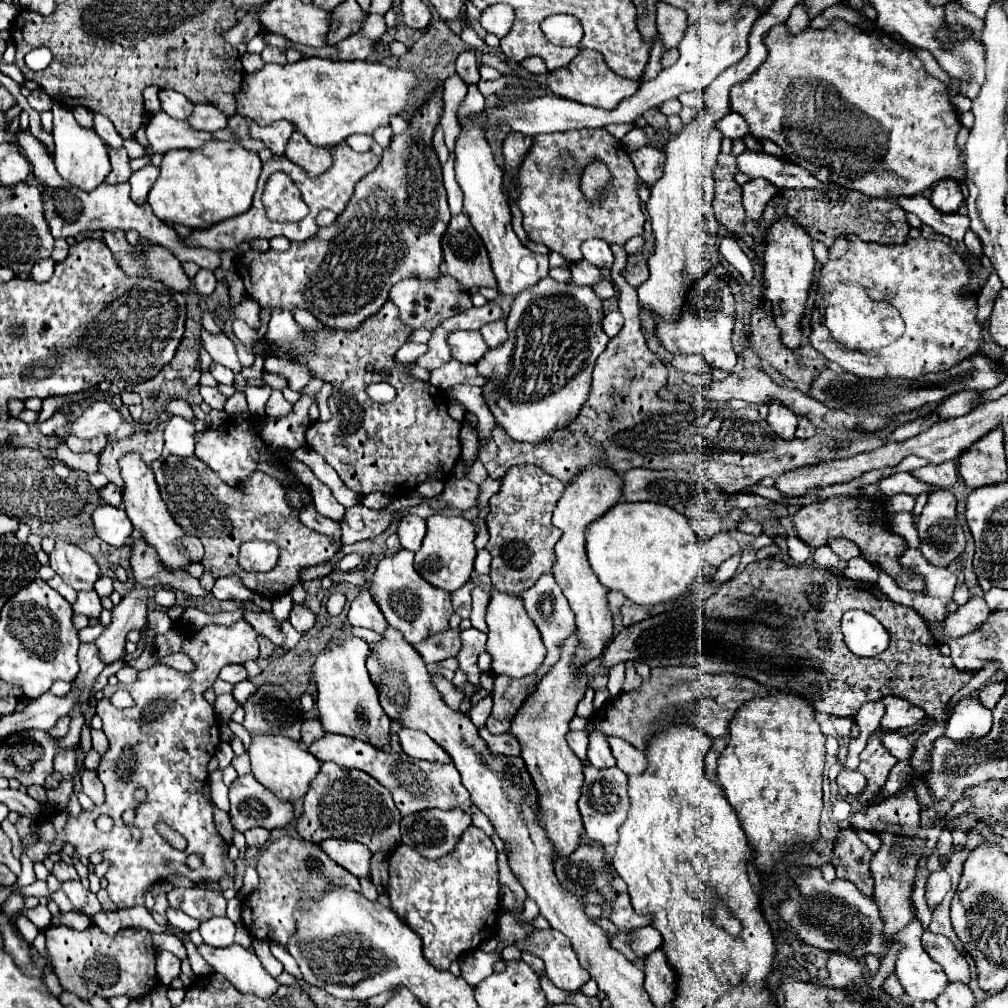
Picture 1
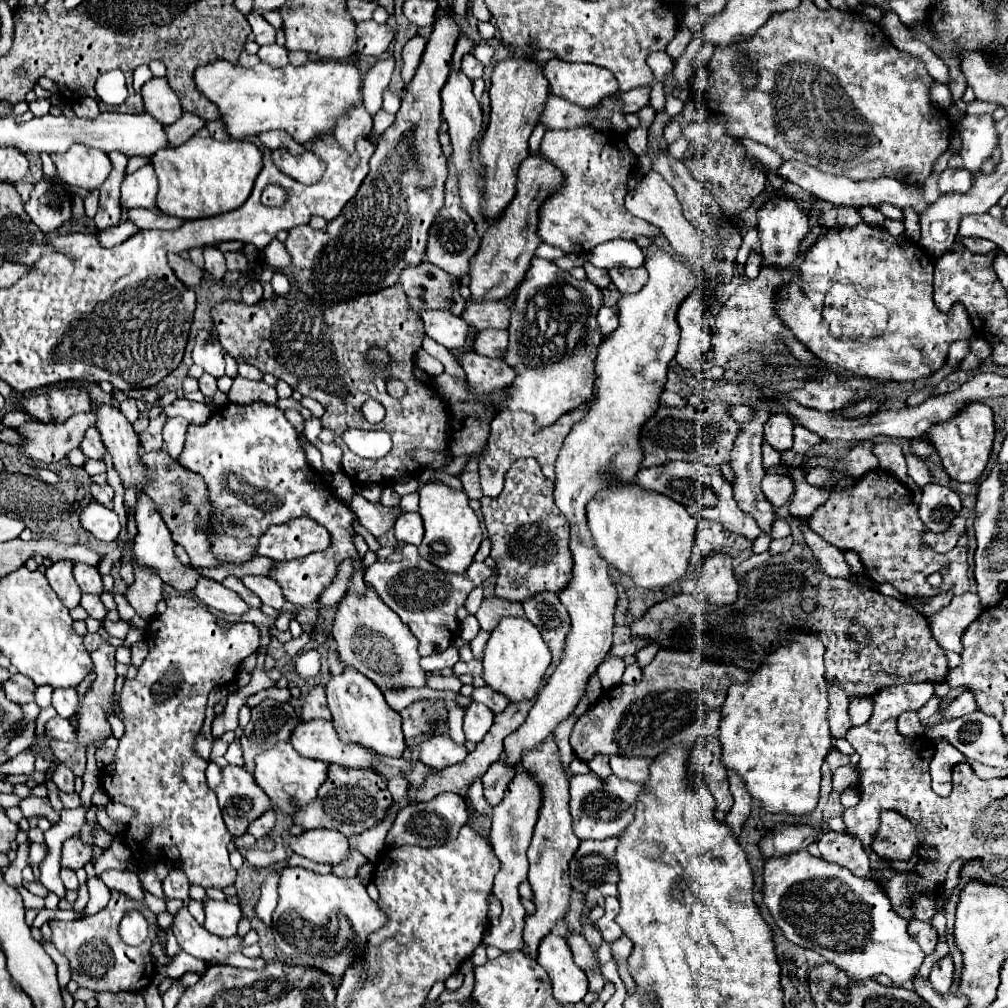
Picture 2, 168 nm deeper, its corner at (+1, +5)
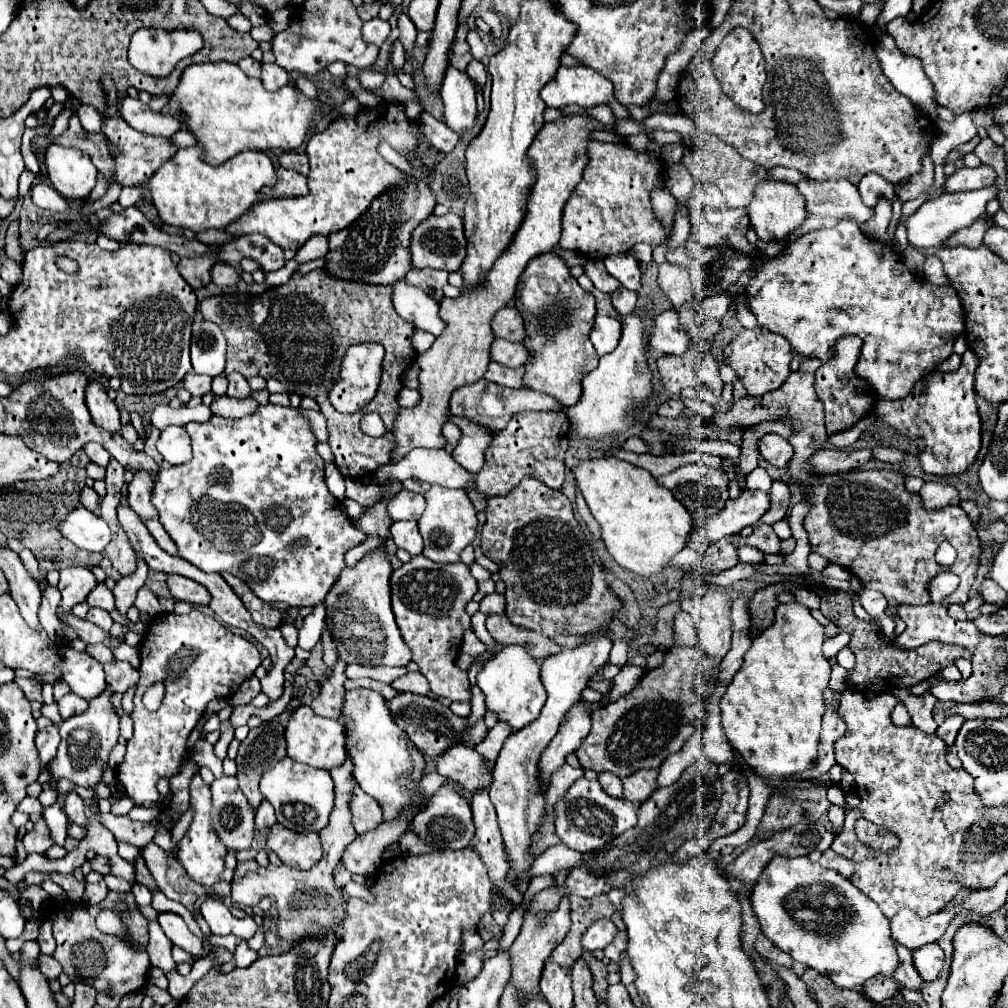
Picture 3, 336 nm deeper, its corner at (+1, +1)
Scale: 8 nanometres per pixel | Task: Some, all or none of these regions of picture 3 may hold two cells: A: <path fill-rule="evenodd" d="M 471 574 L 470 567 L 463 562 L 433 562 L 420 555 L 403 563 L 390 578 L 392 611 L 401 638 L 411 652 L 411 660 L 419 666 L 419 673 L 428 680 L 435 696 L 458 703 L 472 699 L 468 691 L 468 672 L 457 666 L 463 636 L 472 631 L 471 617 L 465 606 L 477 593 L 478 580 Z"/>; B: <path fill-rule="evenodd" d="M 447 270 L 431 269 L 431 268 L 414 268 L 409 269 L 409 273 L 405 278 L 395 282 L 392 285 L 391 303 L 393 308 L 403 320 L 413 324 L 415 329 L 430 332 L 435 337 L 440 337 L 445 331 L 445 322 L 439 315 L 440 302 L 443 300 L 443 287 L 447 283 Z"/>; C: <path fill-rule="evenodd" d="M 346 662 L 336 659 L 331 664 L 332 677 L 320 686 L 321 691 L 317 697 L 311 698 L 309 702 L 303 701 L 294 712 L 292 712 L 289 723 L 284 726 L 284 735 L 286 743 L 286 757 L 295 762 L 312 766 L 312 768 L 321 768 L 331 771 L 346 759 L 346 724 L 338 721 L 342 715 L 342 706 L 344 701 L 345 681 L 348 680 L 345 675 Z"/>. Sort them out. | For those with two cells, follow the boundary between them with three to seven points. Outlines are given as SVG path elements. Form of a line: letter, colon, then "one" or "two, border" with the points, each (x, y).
A: one
B: two, border (404, 278), (408, 283), (423, 289), (439, 303)
C: two, border (309, 702), (310, 707), (322, 717), (337, 720)

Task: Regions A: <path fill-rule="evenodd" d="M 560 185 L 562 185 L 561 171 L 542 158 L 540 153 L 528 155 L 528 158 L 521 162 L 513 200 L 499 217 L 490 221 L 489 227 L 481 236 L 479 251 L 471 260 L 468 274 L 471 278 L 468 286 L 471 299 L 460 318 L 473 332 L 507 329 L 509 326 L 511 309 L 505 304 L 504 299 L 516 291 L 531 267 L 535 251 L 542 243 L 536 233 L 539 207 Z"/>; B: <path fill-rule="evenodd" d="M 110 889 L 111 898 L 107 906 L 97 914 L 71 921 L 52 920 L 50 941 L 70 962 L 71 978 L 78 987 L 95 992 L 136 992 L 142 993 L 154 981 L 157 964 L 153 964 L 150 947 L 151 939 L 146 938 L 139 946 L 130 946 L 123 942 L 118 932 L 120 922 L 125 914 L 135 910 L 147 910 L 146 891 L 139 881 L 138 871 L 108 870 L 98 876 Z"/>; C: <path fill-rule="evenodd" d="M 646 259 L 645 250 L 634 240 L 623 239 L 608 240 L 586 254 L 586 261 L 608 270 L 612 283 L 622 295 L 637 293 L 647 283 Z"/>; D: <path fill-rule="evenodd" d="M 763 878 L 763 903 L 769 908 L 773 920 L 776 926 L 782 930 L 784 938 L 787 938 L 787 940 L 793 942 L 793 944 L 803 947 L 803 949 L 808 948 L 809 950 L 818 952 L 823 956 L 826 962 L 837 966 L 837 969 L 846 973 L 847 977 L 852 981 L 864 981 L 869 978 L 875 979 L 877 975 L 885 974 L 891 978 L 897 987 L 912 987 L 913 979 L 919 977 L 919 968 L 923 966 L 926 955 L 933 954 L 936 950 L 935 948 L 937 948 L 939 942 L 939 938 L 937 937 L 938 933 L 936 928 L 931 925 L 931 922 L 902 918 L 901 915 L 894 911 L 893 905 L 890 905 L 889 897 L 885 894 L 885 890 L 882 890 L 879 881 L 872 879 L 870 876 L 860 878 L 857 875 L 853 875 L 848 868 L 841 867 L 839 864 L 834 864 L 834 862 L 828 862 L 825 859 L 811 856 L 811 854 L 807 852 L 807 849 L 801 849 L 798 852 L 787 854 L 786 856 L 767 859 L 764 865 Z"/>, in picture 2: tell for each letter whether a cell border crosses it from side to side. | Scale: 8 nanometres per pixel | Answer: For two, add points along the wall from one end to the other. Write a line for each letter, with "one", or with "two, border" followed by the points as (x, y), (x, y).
A: two, border (503, 301), (500, 299), (485, 299), (469, 302)
B: two, border (110, 890), (116, 889), (145, 905)
C: two, border (643, 266), (633, 268), (615, 266), (608, 270)
D: two, border (910, 920), (907, 931), (926, 954)

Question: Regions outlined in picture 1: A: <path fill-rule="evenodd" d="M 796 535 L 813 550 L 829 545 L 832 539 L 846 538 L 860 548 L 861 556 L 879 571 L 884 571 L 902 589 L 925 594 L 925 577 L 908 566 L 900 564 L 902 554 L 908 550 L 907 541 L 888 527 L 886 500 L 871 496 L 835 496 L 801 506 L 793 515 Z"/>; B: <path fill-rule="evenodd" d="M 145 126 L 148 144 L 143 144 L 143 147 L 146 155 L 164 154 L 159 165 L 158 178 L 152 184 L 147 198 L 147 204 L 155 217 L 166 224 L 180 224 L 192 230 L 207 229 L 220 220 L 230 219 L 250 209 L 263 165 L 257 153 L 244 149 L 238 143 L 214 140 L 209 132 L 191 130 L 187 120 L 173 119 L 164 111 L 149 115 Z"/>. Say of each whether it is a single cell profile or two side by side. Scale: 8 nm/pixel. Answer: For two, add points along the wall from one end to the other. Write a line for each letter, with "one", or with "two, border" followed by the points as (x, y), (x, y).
A: one
B: two, border (213, 139), (204, 141), (194, 149), (171, 149), (164, 154)

